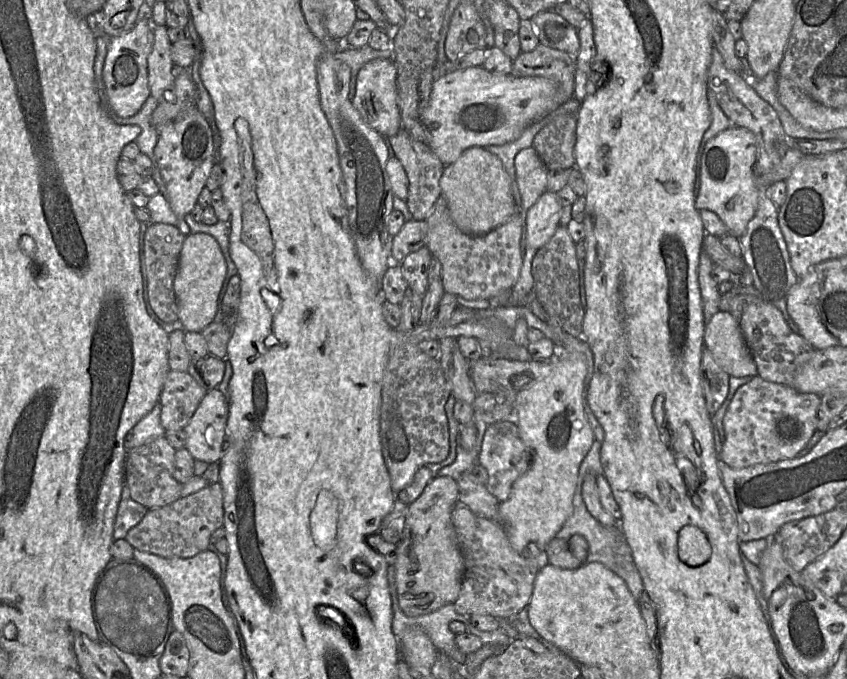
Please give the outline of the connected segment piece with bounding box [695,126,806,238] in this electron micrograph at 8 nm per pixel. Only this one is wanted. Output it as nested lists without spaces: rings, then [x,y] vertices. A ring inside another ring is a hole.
[[[729,127],[710,139],[703,150],[698,193],[695,175],[696,209],[715,212],[727,226],[728,234],[739,238],[756,212],[760,186],[769,188],[775,182],[785,181],[805,156],[800,150],[789,147],[779,165],[769,173],[755,177],[754,167],[758,160],[756,136],[747,128]]]

